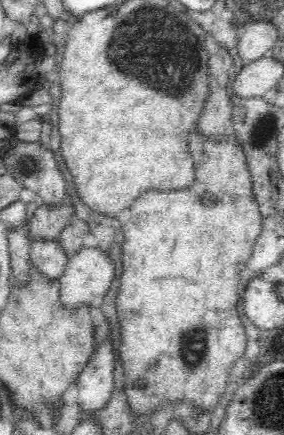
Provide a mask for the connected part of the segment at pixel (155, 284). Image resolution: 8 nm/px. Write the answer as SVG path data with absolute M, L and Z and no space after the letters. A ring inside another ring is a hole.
M219 45L213 56L209 58L209 95L207 101L203 106L203 111L199 116L196 126L193 127L189 134L188 145L195 164L195 182L189 188L183 190L147 190L144 191L134 203L128 207L130 218L123 226L124 239L122 244L122 265L123 274L121 275L121 286L119 294L116 298L116 309L119 322L121 323L121 333L123 333L122 343L119 349L120 359L124 368L124 390L130 406L133 406L135 411L151 410L153 406L161 404L163 400L172 400L175 402L192 402L200 406L203 410L211 410L212 407L217 406L217 402L225 392L228 376L231 369L235 366L236 361L239 361L243 352L245 352L245 344L247 344L247 336L245 335L245 328L241 325L241 318L237 311L237 302L239 302L239 281L241 280L241 270L245 266L247 260L253 252L257 237L262 231L262 214L260 213L260 204L257 197L255 197L254 182L251 171L247 166L247 159L242 143L238 141L237 133L225 134L226 126L232 119L231 98L227 95L227 87L229 82L229 75L232 73L234 66L231 52L227 51L227 45Z

